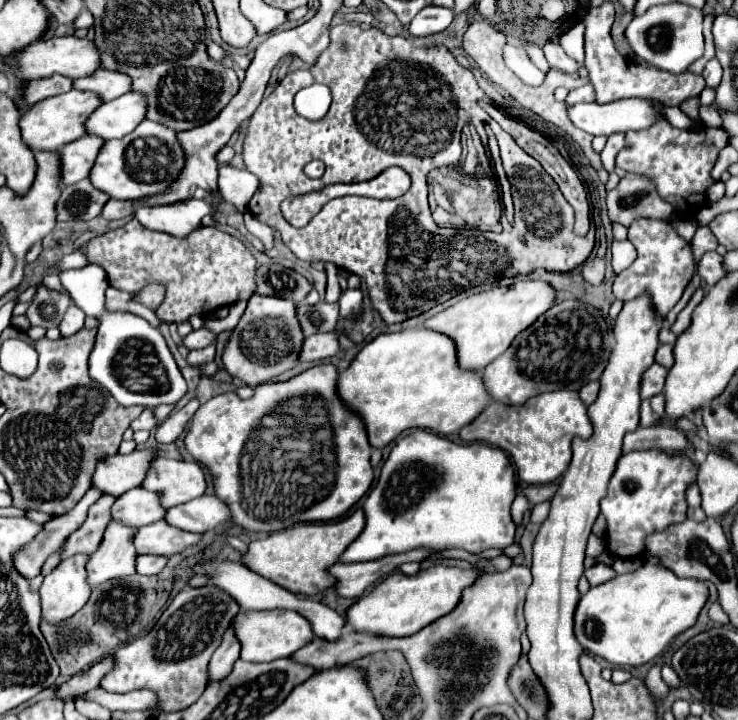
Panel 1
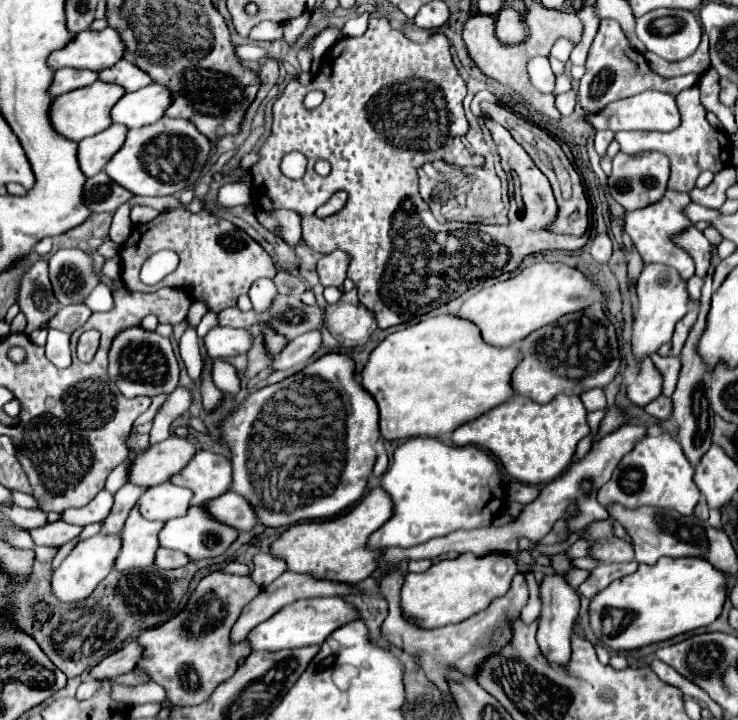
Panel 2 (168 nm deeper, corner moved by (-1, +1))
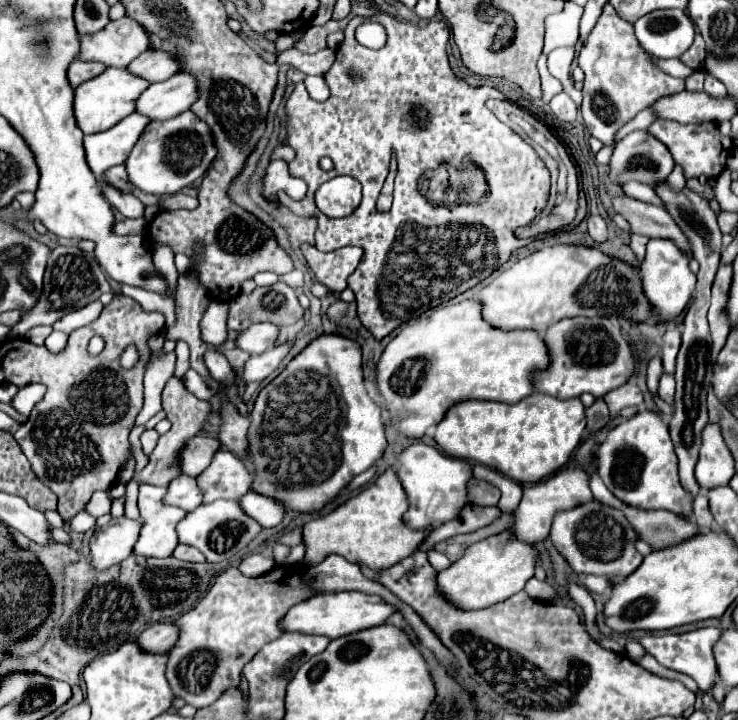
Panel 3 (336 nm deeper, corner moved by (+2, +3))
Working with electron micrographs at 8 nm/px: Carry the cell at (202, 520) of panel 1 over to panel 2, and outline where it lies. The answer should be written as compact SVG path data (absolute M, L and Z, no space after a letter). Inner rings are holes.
M224 492L218 498L202 504L202 508L208 510L208 514L214 520L232 526L236 530L252 530L256 524L256 516L252 514L252 508L244 498L240 498L240 494Z

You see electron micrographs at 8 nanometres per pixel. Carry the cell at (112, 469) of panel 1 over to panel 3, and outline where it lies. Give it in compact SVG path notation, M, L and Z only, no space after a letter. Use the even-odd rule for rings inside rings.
M195 436L181 452L181 470L187 476L199 476L213 460L215 452L221 448L221 440L213 436Z

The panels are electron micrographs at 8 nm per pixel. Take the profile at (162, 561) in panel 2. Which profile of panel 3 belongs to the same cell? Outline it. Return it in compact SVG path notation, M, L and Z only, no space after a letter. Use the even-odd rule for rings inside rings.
M179 544L177 552L173 552L173 556L177 556L179 560L185 560L185 562L205 562L205 556L197 548L187 546L187 544Z

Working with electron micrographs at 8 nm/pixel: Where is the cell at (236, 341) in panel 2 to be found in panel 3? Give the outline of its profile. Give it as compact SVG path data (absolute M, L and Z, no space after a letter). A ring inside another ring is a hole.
M263 322L263 324L253 324L251 328L247 328L245 332L239 334L237 338L237 346L249 354L261 354L267 352L275 346L275 340L279 336L279 326L271 324L271 322Z

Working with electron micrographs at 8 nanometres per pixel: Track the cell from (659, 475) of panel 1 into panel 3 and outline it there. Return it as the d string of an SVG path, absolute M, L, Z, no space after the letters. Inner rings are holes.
M639 410L633 418L617 424L599 444L595 458L599 464L599 476L621 502L643 502L643 510L659 508L671 510L675 514L691 514L693 498L689 492L685 492L685 488L681 488L677 456L673 452L669 428L661 414ZM653 502L659 502L659 506L653 506Z

